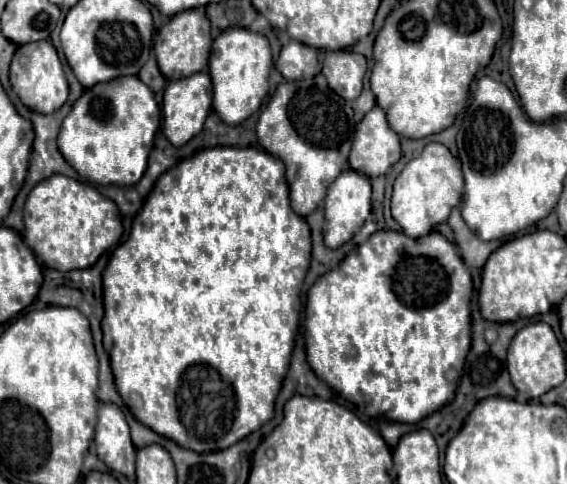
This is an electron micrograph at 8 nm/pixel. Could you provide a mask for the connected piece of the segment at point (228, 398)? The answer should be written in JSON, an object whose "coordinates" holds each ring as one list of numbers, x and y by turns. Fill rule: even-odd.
{"coordinates":[[212,147,212,149,198,151,196,155,180,161,178,165,174,165,172,169,168,169,166,173,162,173,158,177,152,193,148,195,142,211,134,217,128,241,124,241,120,247,116,247,116,251,112,253,112,259,110,259,108,267,102,273,103,301,104,309,106,309,106,315,104,315,101,323,103,338,106,338,105,345,110,345,109,358,112,373,114,373,114,379,116,379,116,389,122,395,124,403,134,413,134,417,140,423,144,423,146,427,150,427,152,431,156,431,156,433,160,433,160,435,176,441,184,449,192,449,196,453,208,453,208,451,226,449,226,447,234,445,236,441,244,439,246,435,250,435,252,431,256,431,266,421,270,421,274,417,274,399,276,399,276,395,280,391,282,379,284,379,284,375,288,371,288,365,290,365,290,355,292,355,292,347,294,347,294,335,298,331,298,319,300,319,300,289,302,289,304,277,306,277,306,271,308,271,308,263,310,263,310,227,308,227,308,223,300,215,296,215,290,209,290,187,286,183,286,169,284,169,284,163,278,157,272,157,270,153,260,151,256,147]]}

